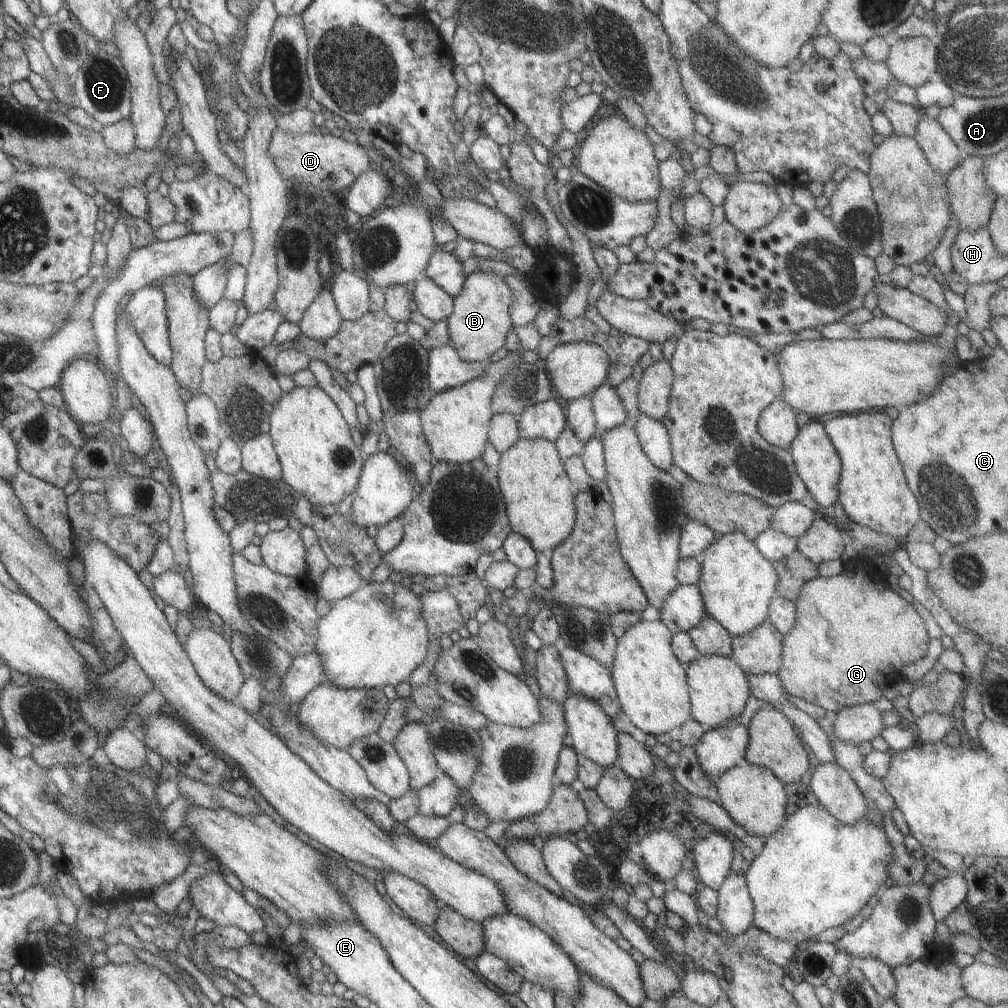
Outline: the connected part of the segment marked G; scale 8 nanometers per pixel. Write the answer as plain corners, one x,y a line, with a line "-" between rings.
849,567
829,577
817,575
801,585
793,601
796,619
784,634
782,661
776,672
786,694
835,714
842,708
877,700
882,696
883,685
899,679
902,666
925,656
930,638
915,605
889,588
884,580
877,582
877,576
871,570
865,574

